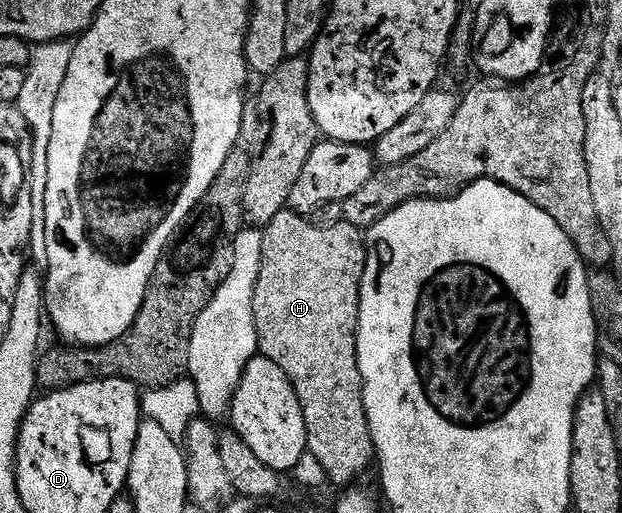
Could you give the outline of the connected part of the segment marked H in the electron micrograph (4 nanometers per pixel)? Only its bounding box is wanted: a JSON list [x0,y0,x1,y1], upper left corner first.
[252,210,375,486]

